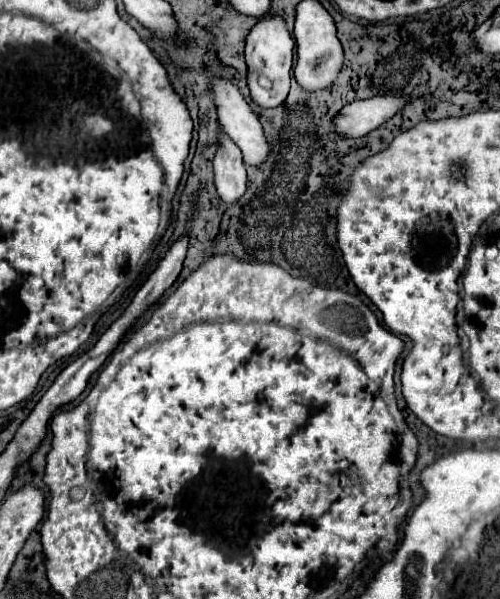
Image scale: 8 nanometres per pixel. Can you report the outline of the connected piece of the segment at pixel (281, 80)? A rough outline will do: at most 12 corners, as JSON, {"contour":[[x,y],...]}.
{"contour":[[280,17],[246,39],[250,97],[278,107],[290,89],[294,41]]}

